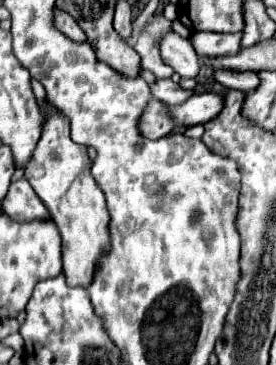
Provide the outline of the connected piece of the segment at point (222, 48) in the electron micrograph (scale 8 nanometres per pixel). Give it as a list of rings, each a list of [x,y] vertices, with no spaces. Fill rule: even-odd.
[[[191,32],[189,36],[199,58],[221,58],[239,52],[241,34],[215,34],[215,32]]]

